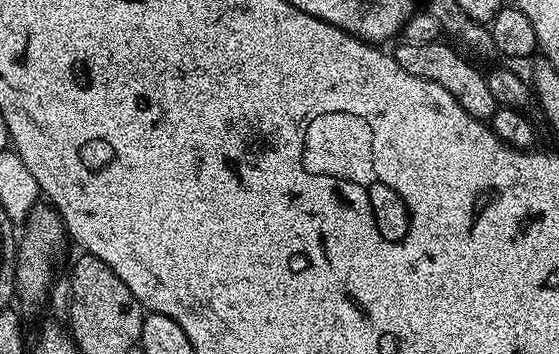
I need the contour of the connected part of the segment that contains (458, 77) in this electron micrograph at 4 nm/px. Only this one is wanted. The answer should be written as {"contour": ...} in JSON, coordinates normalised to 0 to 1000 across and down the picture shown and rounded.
{"contour":[[[778,113],[748,130],[733,130],[721,119],[710,121],[705,155],[712,186],[719,186],[719,198],[726,198],[726,209],[784,232],[792,249],[805,254],[805,266],[812,271],[819,299],[826,299],[826,311],[834,311],[834,322],[871,342],[887,319],[891,302],[884,266],[877,266],[871,212],[864,201],[859,206],[850,192],[853,184],[835,155],[818,144],[807,121],[801,121],[803,127],[794,121],[801,119]]]}

